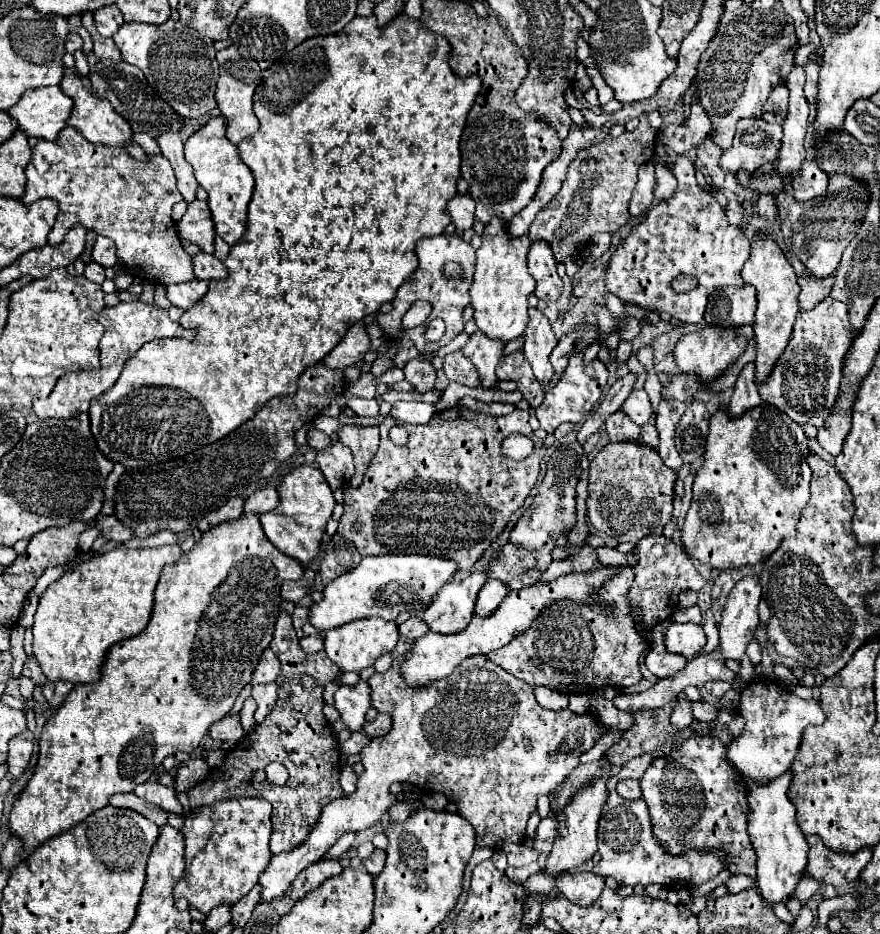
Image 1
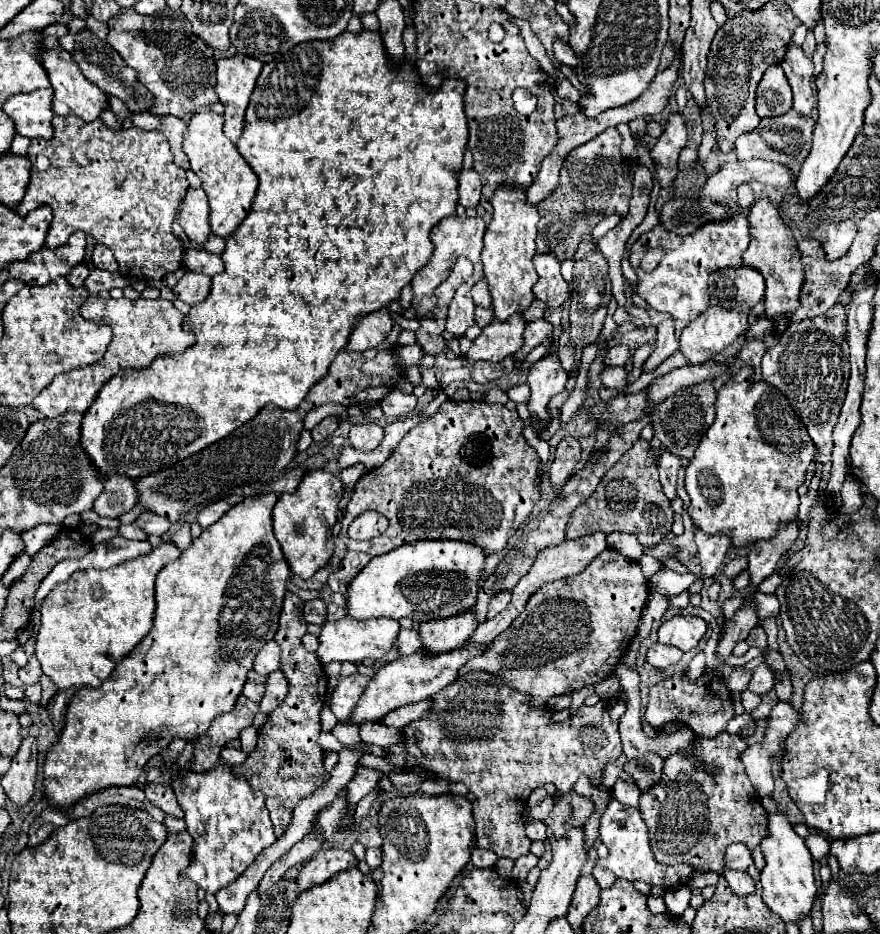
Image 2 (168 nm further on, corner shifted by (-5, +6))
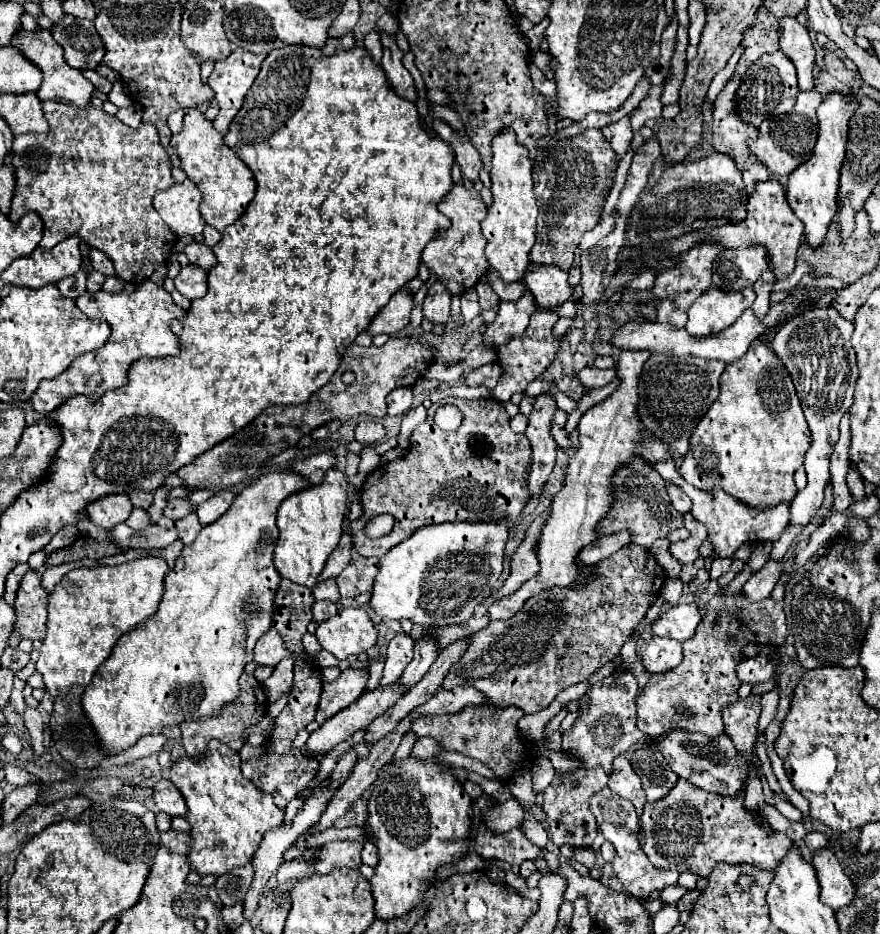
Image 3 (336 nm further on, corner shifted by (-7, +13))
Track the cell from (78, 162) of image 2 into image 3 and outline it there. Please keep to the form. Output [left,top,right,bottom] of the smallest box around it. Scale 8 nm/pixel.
[10,102,178,284]

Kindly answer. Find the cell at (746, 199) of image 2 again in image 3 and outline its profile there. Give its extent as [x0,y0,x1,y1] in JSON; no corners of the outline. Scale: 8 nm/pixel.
[742,164,768,194]

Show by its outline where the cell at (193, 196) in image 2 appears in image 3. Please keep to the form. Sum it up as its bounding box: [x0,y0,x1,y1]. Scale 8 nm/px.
[154,180,206,236]

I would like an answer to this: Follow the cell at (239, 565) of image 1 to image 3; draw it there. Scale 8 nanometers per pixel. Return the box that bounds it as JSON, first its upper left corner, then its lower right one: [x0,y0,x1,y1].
[84,474,308,756]

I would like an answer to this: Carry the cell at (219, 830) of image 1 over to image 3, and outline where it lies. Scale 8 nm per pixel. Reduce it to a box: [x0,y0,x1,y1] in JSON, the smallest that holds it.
[172,740,284,876]

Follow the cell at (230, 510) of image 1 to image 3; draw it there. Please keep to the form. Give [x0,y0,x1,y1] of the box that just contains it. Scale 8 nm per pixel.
[196,490,234,526]

